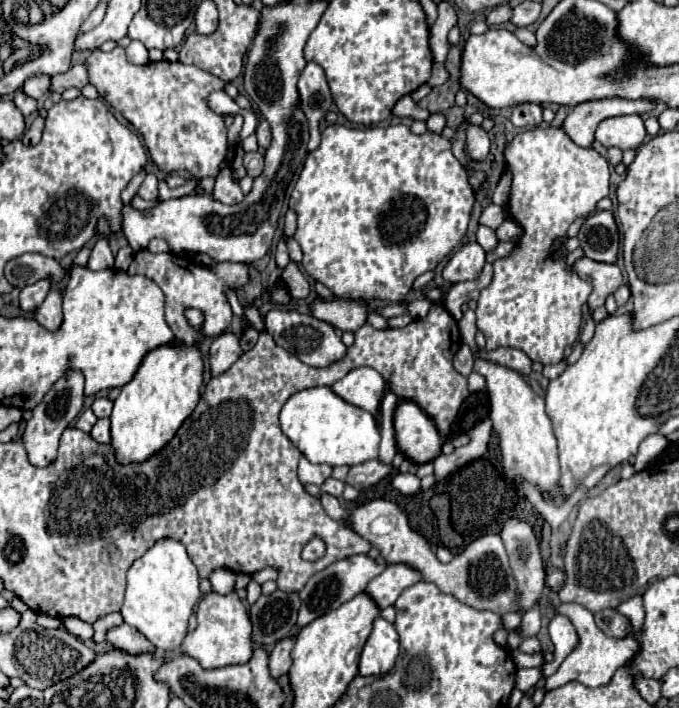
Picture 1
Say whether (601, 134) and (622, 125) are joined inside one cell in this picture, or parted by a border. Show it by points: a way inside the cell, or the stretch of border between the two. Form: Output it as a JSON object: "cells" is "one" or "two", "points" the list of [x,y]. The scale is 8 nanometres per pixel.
{"cells":"one","points":[[612,132]]}

